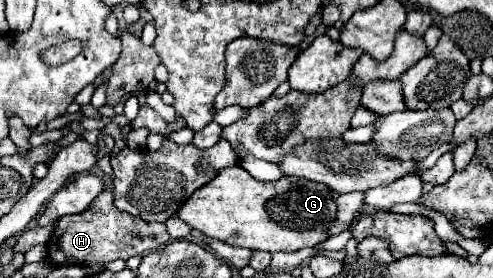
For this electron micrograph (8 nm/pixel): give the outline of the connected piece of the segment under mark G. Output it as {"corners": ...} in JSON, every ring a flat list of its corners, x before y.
{"corners":[[241,166,225,168,215,176,205,188,199,188,179,210,179,218,191,228,201,230,205,236,227,242,231,246,241,246,249,250,267,250,267,252,295,252,305,246,317,246,329,238,329,228,337,216,335,192,319,182,309,182,301,178,279,178,275,182,259,182]]}

